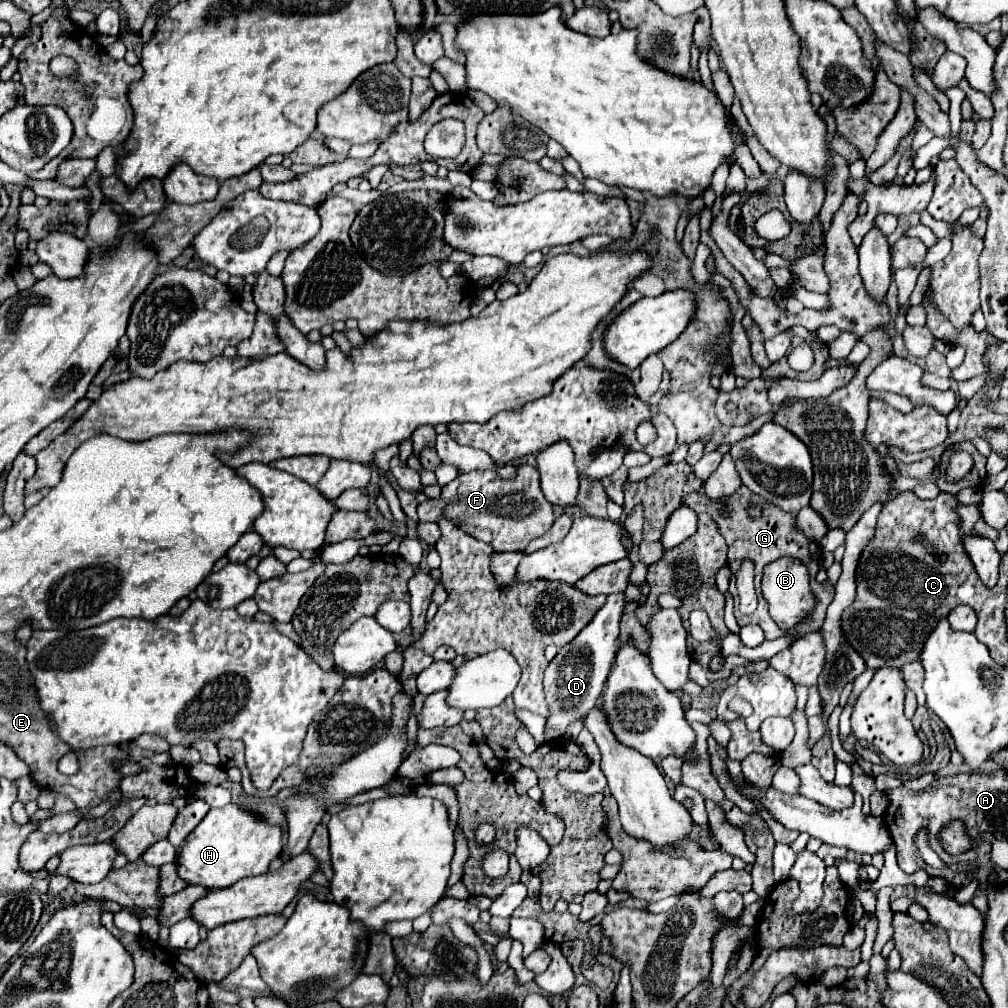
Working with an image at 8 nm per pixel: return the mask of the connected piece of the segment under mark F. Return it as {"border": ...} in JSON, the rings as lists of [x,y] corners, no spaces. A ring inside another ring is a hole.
{"border":[[[528,464],[518,466],[518,474],[510,480],[500,478],[492,470],[476,470],[454,478],[450,484],[442,486],[440,498],[418,504],[418,518],[422,522],[436,522],[440,514],[450,516],[454,524],[466,528],[472,536],[490,542],[496,552],[524,550],[532,540],[544,536],[556,518],[554,506],[540,490],[538,470]]]}

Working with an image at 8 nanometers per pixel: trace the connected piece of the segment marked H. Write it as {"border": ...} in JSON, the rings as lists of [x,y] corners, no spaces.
{"border":[[[230,802],[224,808],[212,808],[202,822],[184,840],[178,852],[178,874],[190,882],[210,890],[226,888],[240,878],[260,876],[268,872],[268,866],[282,852],[282,826],[268,824],[260,814],[240,808]]]}

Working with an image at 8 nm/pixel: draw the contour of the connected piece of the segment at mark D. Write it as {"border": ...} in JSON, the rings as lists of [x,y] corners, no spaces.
{"border":[[[610,594],[606,604],[590,620],[590,624],[570,644],[562,646],[558,650],[558,654],[554,656],[554,660],[544,670],[544,694],[546,694],[548,712],[550,712],[550,716],[546,718],[546,728],[558,730],[560,736],[566,734],[566,728],[572,722],[584,720],[590,714],[590,710],[598,704],[598,698],[602,694],[606,676],[610,674],[610,668],[612,668],[612,662],[614,662],[614,652],[618,650],[618,622],[620,622],[620,616],[622,616],[622,608],[624,608],[624,594]]]}

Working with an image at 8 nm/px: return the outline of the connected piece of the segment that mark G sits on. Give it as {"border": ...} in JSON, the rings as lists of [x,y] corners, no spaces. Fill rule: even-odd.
{"border":[[[740,486],[734,496],[730,496],[730,500],[722,500],[722,502],[714,502],[714,500],[708,500],[702,492],[696,492],[694,496],[686,496],[686,506],[690,506],[692,510],[696,510],[698,514],[700,512],[706,512],[718,526],[718,530],[722,532],[722,536],[726,538],[726,544],[728,544],[728,562],[742,562],[744,558],[752,558],[754,562],[754,574],[756,574],[756,584],[758,584],[758,590],[760,590],[760,580],[762,580],[762,570],[768,562],[776,560],[776,558],[782,558],[782,556],[794,556],[798,558],[800,562],[804,562],[810,574],[810,588],[812,588],[812,594],[815,598],[815,607],[813,609],[811,617],[805,620],[805,622],[796,624],[796,630],[794,632],[802,632],[807,634],[810,630],[820,630],[825,620],[826,611],[830,600],[832,600],[832,594],[834,594],[834,588],[824,588],[816,582],[816,572],[818,572],[818,558],[820,558],[820,548],[816,544],[812,544],[812,560],[810,560],[810,542],[808,538],[798,532],[794,528],[794,518],[796,514],[788,514],[788,512],[782,512],[780,508],[774,508],[772,504],[766,504],[762,500],[758,500],[750,490],[746,490],[744,486]],[[752,504],[760,504],[762,508],[762,514],[758,518],[750,518],[748,514],[748,508]]]}

